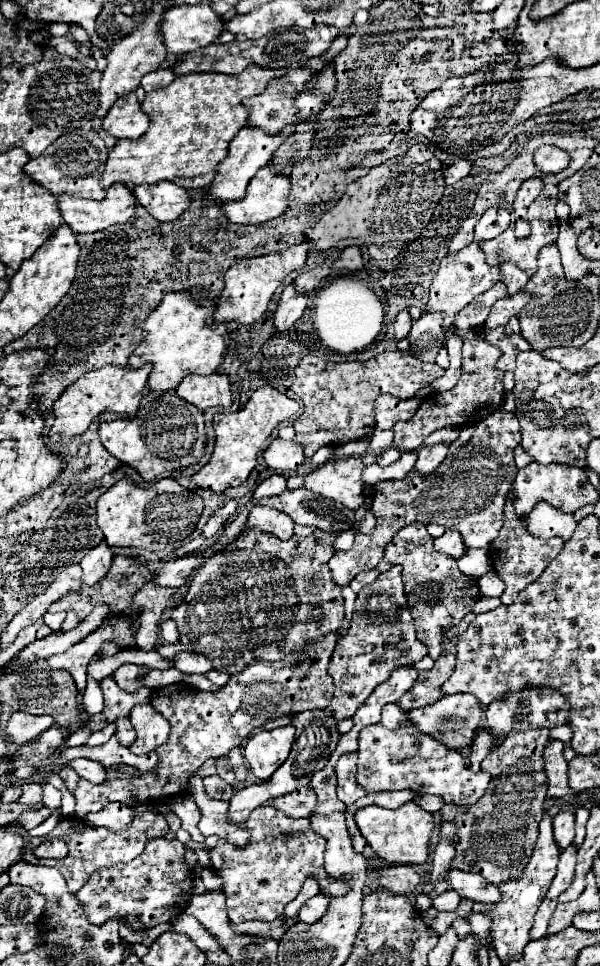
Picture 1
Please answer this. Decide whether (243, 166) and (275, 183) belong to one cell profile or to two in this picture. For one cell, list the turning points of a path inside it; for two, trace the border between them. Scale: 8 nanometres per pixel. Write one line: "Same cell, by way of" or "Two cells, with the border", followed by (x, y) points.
Two cells, with the border (220, 205), (223, 202), (242, 200), (245, 197), (251, 178), (257, 174), (259, 168), (263, 168), (263, 166), (266, 166), (271, 161)

